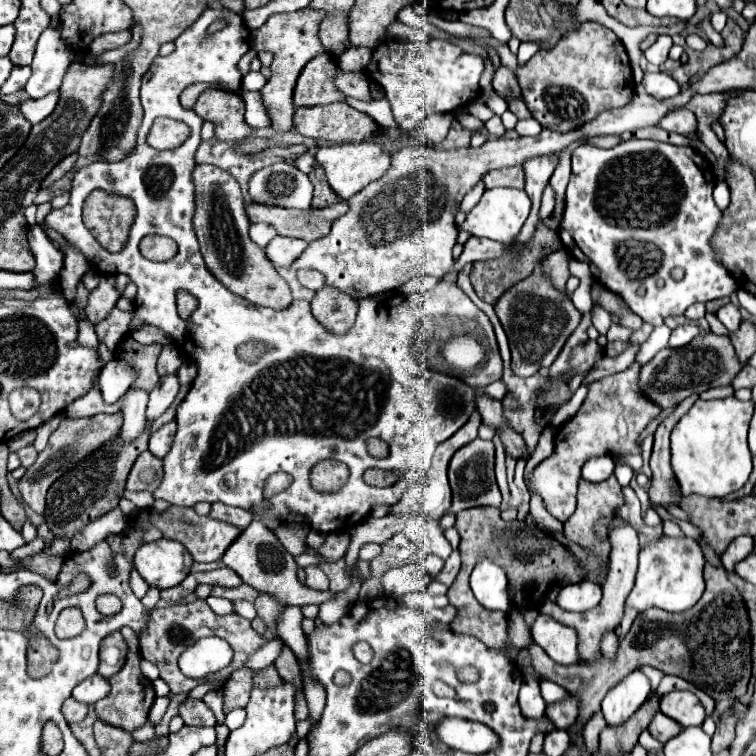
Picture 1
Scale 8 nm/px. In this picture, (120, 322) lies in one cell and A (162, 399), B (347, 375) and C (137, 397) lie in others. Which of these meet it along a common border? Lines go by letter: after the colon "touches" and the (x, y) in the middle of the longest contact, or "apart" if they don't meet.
A: apart
B: touches (132, 319)
C: apart

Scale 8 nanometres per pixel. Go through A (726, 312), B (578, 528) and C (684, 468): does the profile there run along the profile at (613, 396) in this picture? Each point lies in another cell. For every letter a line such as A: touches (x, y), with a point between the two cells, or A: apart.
A: apart
B: touches (576, 501)
C: apart

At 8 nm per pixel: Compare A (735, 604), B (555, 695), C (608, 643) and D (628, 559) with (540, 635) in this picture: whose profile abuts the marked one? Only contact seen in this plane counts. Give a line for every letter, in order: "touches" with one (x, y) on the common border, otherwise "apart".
A: touches (551, 656)
B: apart
C: apart
D: touches (565, 625)

